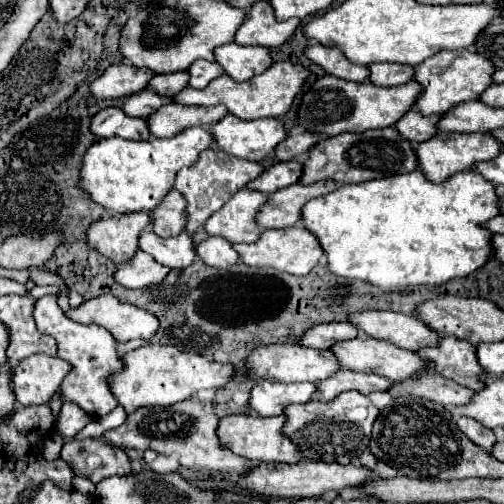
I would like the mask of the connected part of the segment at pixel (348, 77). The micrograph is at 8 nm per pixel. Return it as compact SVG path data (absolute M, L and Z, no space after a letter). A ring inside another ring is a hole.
M312 43L306 47L304 55L312 63L320 65L328 75L334 75L344 81L366 81L368 73L370 73L368 67L350 63L336 47L324 47L320 43Z

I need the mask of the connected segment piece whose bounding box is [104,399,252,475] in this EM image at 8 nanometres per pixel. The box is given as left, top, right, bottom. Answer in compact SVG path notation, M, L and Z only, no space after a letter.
M186 399L170 407L150 407L150 409L140 407L138 411L128 413L126 421L120 427L106 431L104 439L124 449L136 449L136 451L154 449L162 455L178 455L180 465L188 469L210 469L216 473L230 473L230 475L246 473L252 461L242 459L228 449L222 449L218 445L216 425L218 425L218 417L214 415L210 401L194 403Z

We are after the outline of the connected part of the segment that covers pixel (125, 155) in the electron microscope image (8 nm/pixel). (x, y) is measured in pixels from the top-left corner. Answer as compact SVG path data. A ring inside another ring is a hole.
M190 127L190 129L180 131L178 135L174 135L170 139L158 139L158 137L150 137L146 141L126 141L126 139L120 139L120 137L96 139L88 147L86 155L82 157L78 187L82 191L86 191L94 203L102 205L106 211L112 211L116 215L132 213L132 211L152 211L162 201L162 197L172 189L174 175L182 167L194 165L196 159L198 159L198 153L212 147L212 145L214 145L212 135L208 131L204 131L202 127Z

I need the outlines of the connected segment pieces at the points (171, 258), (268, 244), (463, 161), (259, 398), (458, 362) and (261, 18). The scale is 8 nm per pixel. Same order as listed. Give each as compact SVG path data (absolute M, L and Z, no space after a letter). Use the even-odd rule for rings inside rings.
M146 229L138 237L138 249L152 255L158 263L162 263L170 269L188 267L196 257L192 239L186 233L170 237L170 239L162 239L156 233L152 233L150 229Z
M302 225L290 227L290 229L262 231L258 241L248 243L248 245L234 245L234 249L240 255L240 261L246 263L246 265L252 265L252 267L270 265L274 269L280 269L280 271L286 271L286 273L292 273L292 275L308 275L324 253L322 247L318 245L318 241L314 239L314 235L310 231L306 231Z
M452 131L450 133L438 133L434 135L434 139L426 141L426 143L420 143L416 149L416 155L418 155L418 167L420 171L424 173L424 177L428 181L434 181L434 183L442 183L446 181L454 171L466 171L470 169L476 161L488 161L488 159L494 159L500 151L502 151L502 145L490 135L490 133L482 133L482 139L480 139L480 133L474 133L474 135L454 135Z
M256 383L252 387L250 393L250 401L248 401L248 409L256 415L262 417L272 417L272 415L282 415L282 409L292 405L292 403L306 403L310 401L310 397L314 395L314 383Z
M442 337L436 347L426 347L418 351L422 359L432 359L430 363L434 363L434 373L476 391L478 387L482 387L480 375L484 375L484 371L478 365L474 353L474 345L456 337Z
M258 1L254 7L246 9L246 23L238 27L234 35L234 43L238 45L262 45L262 47L278 47L290 39L294 29L300 25L298 19L276 21L270 3Z

